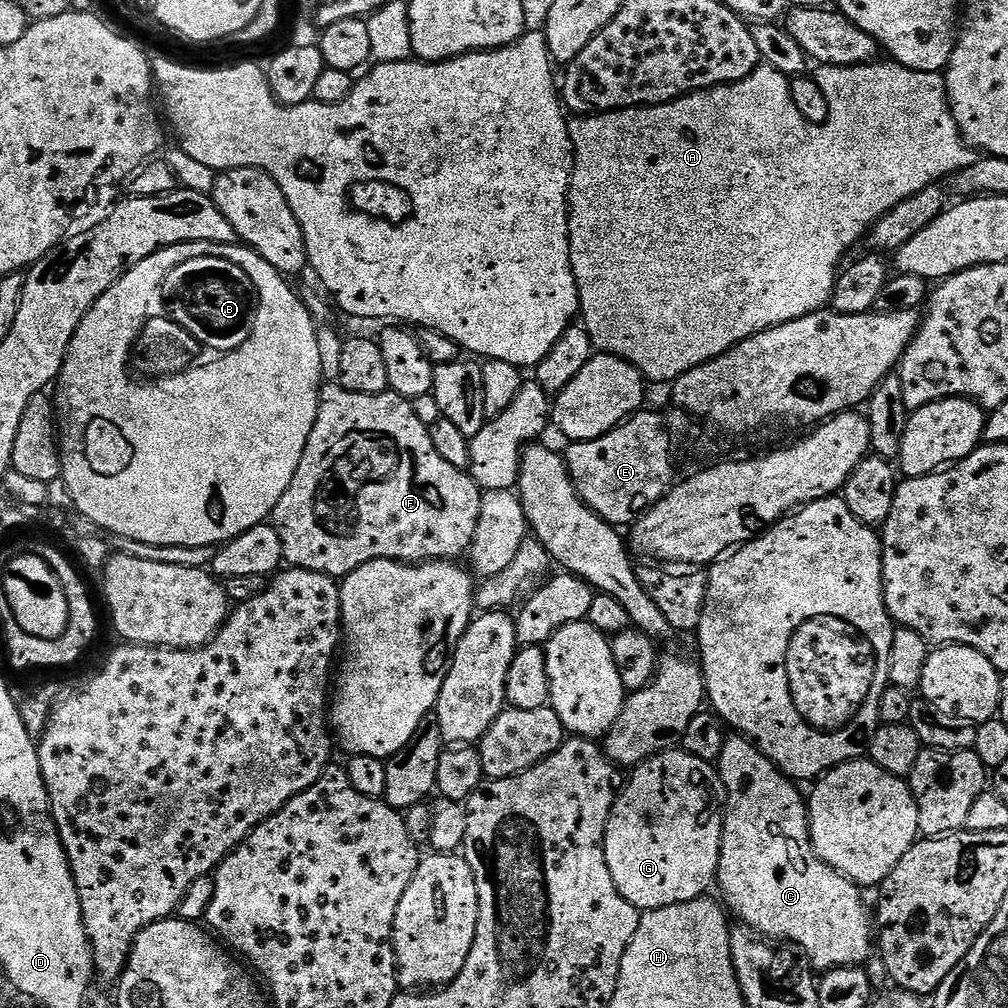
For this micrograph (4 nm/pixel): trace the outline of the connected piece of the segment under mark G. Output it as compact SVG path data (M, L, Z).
M673 750L663 752L661 756L652 756L644 764L639 765L631 773L625 788L619 789L616 801L612 803L612 813L606 826L604 835L604 853L606 854L606 866L610 866L610 878L614 878L614 886L618 886L618 894L626 898L641 913L653 912L666 906L678 906L682 902L701 899L704 892L716 883L716 871L718 870L718 858L720 857L720 847L722 846L722 830L724 829L724 806L722 799L722 785L719 771L709 761L702 758L694 758L694 754L683 750Z

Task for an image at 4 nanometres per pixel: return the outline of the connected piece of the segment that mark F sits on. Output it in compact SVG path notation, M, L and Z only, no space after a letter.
M338 382L325 383L320 390L320 405L314 422L314 430L310 430L306 450L302 450L302 462L298 462L298 470L294 470L294 478L290 486L286 486L286 494L278 498L278 506L272 511L270 517L270 522L278 530L278 538L282 538L285 561L294 568L314 570L318 574L343 578L349 576L354 570L358 570L358 566L366 566L366 562L375 560L455 561L463 552L465 555L472 546L474 526L478 526L482 489L465 469L450 466L450 462L445 462L438 455L438 450L434 450L434 442L430 442L428 430L429 425L424 424L422 418L418 418L418 414L414 414L414 406L406 396L400 396L391 390L382 394L354 394Z

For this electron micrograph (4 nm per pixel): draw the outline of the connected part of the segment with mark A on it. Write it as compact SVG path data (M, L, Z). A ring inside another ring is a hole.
M895 62L880 64L854 64L852 66L820 66L814 72L814 78L818 86L822 86L822 94L826 94L826 106L830 109L830 119L826 124L811 124L802 114L798 114L798 106L794 106L792 101L792 89L789 77L783 76L778 70L774 70L770 65L761 63L746 78L742 78L733 84L719 84L716 88L706 88L703 92L690 92L686 96L680 96L677 100L671 100L669 104L653 104L651 106L641 106L638 108L619 108L616 112L599 112L596 116L578 116L568 121L570 138L574 149L574 159L572 162L572 181L568 187L568 229L570 230L570 262L574 270L574 278L578 286L580 295L580 314L585 330L590 334L593 349L600 352L608 352L612 356L618 356L630 362L644 376L645 381L656 384L671 385L679 376L694 370L694 366L702 366L730 350L738 342L750 338L759 332L770 330L779 324L785 324L791 320L802 318L811 312L819 312L829 307L832 291L836 285L836 277L845 263L844 255L848 248L852 248L856 243L863 241L867 237L872 225L876 224L898 202L906 202L918 190L926 190L926 186L943 181L943 176L951 177L953 174L962 171L966 166L973 164L978 159L977 153L973 151L967 140L960 135L958 126L952 117L952 111L948 105L948 95L943 79L938 78L935 72L919 72L903 68Z

